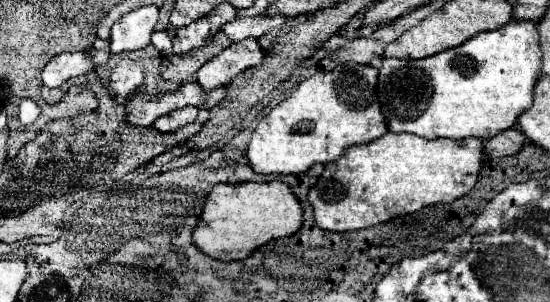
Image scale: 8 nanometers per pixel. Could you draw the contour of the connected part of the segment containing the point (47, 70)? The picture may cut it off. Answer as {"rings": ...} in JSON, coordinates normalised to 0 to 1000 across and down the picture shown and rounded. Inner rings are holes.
{"rings":[[[109,175],[76,235],[84,288],[109,288],[124,262],[167,235],[175,215],[160,175]]]}

